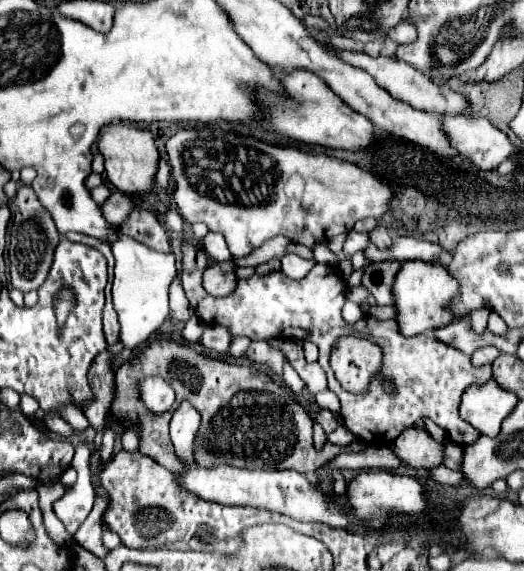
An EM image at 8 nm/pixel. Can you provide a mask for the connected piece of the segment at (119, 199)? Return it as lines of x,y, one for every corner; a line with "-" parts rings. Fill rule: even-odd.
111,193
111,197
101,205
101,211
103,211
103,217
107,219
107,223
119,227
125,219
127,219
127,213
131,213
133,209
133,201
131,197
127,197
127,193

